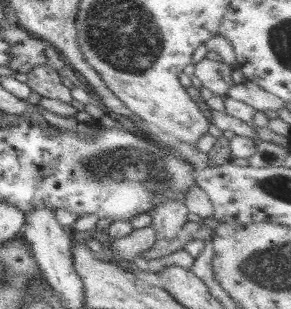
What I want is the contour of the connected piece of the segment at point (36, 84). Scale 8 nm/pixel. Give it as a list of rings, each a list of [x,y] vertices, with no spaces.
[[[38,64],[27,73],[28,87],[41,97],[72,103],[70,88],[60,81],[59,73],[48,64]]]

